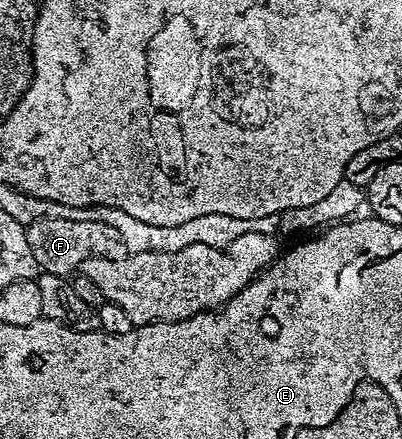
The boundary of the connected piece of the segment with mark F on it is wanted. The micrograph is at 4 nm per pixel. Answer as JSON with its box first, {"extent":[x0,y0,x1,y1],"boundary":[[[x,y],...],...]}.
{"extent":[26,219,127,277],"boundary":[[[38,219],[34,224],[26,227],[28,249],[32,249],[35,264],[47,275],[70,277],[81,268],[84,261],[89,259],[107,259],[116,261],[125,259],[127,252],[124,244],[115,241],[114,233],[108,229],[105,221],[97,223],[94,219]]]}

